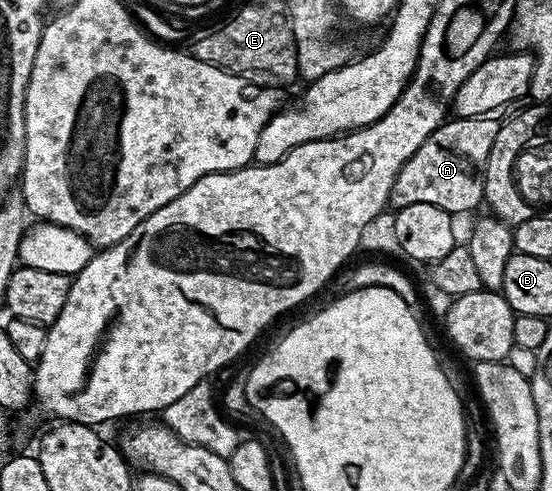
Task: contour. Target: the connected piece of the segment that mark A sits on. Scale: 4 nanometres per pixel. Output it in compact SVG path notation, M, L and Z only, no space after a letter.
M494 114L447 119L418 146L416 154L404 162L400 174L394 178L389 193L393 207L400 209L416 206L416 202L428 202L432 206L440 206L440 210L459 214L472 211L477 204L481 205L484 166L488 162L488 153L492 151L492 141L496 139L496 130L500 130L501 125L502 120Z

